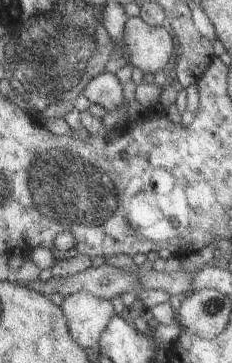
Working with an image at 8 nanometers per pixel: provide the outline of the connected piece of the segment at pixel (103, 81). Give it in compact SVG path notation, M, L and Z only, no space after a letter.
M105 72L94 78L86 88L85 96L92 103L100 104L107 110L118 109L124 105L124 85L118 75Z

